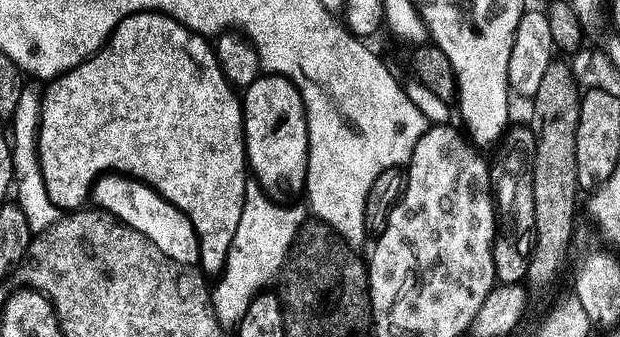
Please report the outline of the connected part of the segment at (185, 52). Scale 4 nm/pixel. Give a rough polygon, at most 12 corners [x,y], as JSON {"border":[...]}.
{"border":[[112,33],[47,87],[48,201],[127,176],[223,275],[250,181],[209,39]]}

